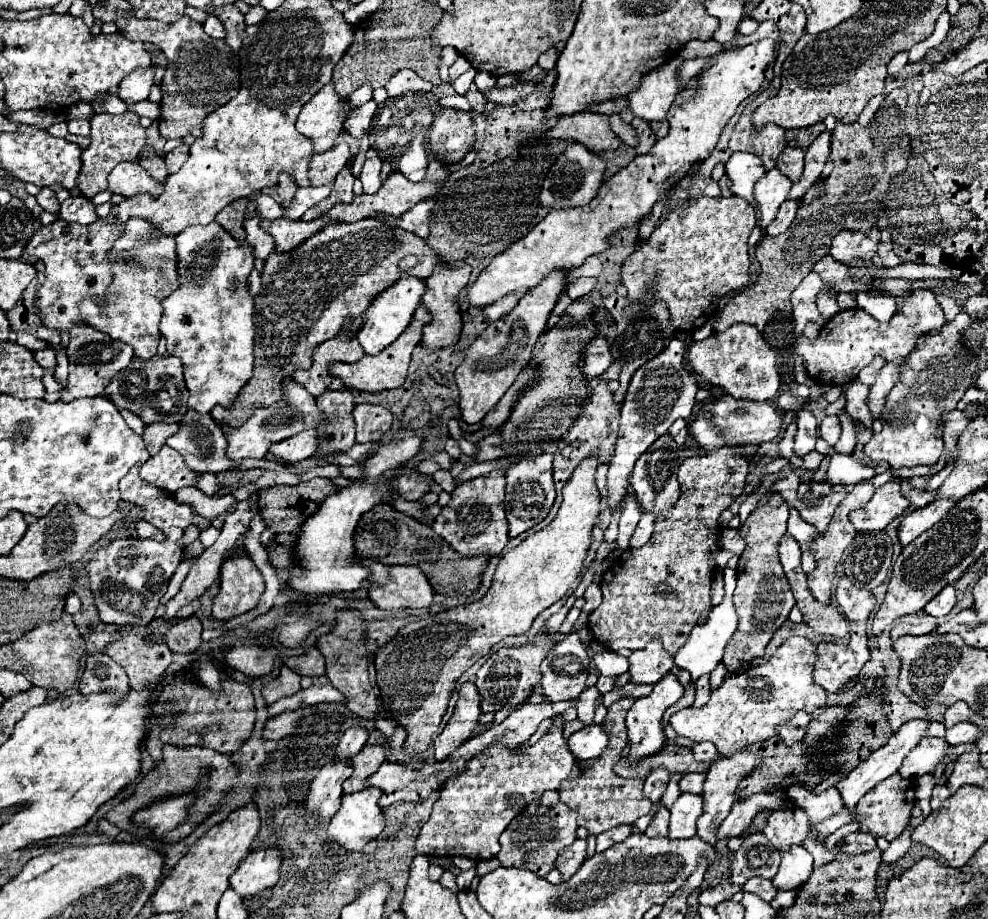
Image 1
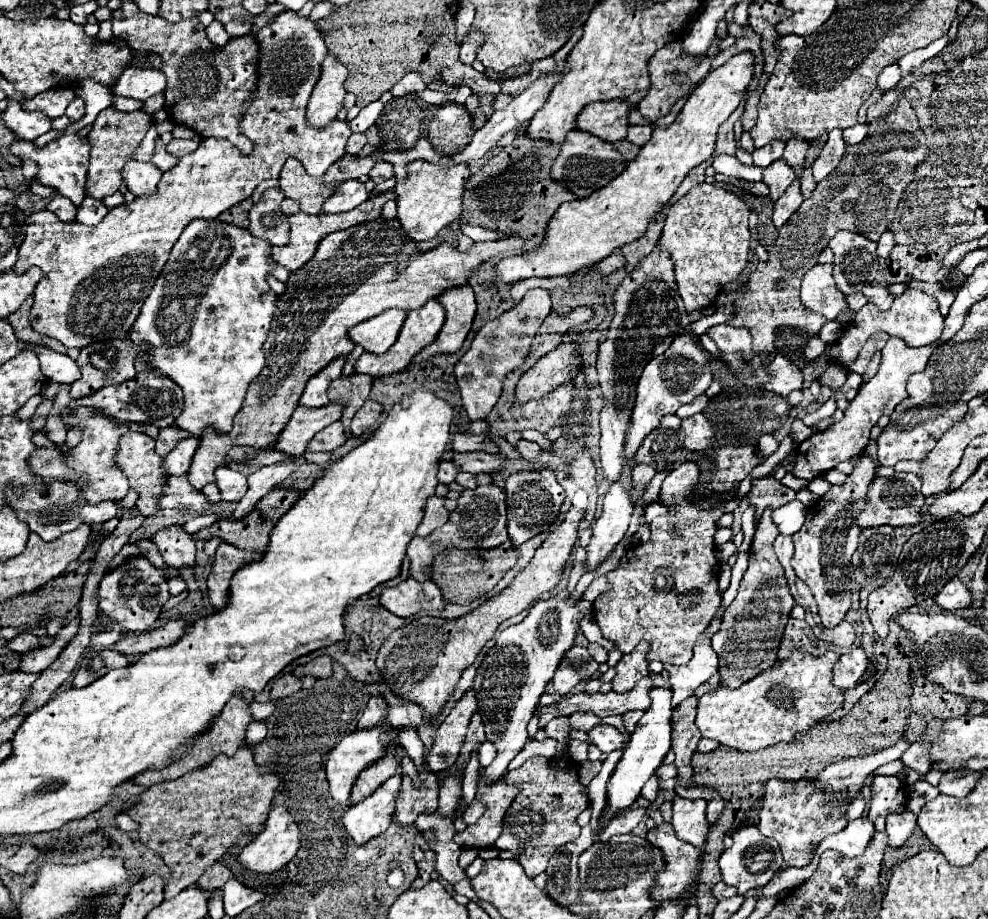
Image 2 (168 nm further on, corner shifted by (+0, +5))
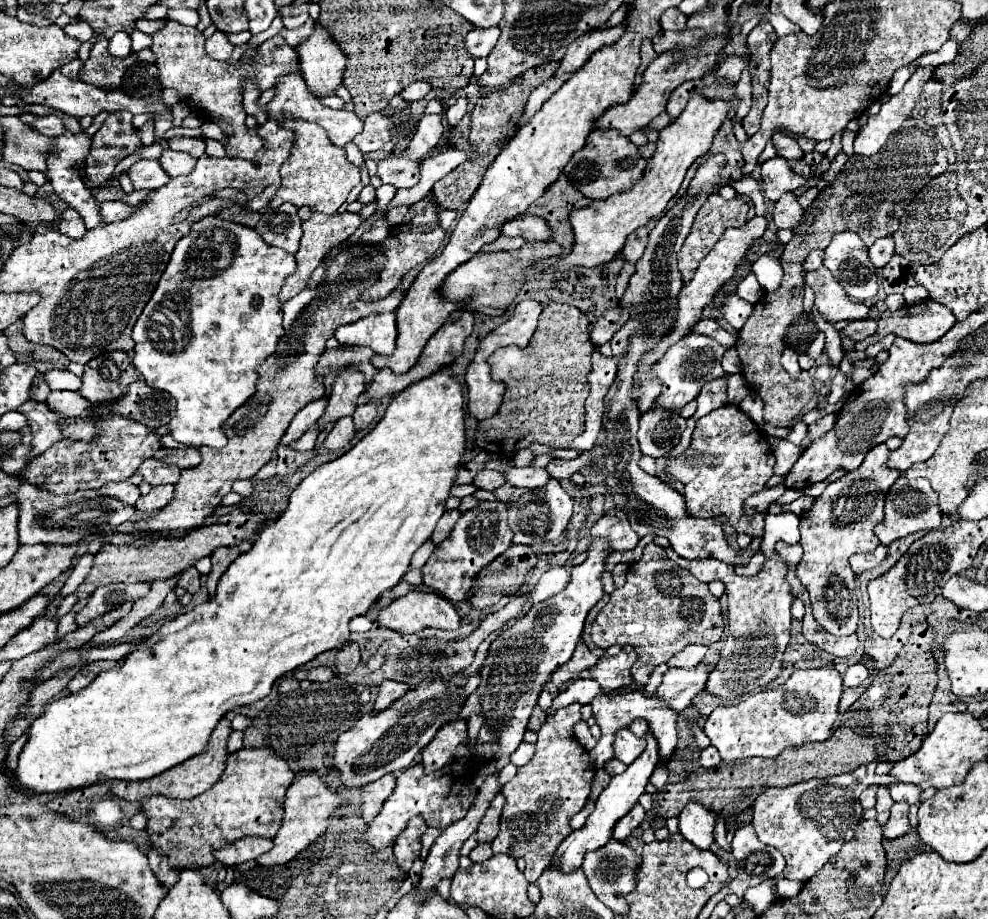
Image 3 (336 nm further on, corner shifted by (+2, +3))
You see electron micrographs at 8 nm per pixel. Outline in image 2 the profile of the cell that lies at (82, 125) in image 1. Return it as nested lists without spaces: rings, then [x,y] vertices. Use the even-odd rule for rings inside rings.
[[[74,97],[70,101],[70,105],[66,107],[66,115],[72,119],[72,121],[80,121],[84,117],[84,99],[80,97]]]

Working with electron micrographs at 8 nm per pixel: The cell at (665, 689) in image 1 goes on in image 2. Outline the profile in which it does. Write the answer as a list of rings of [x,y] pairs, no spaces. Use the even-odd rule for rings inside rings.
[[[654,687],[650,691],[650,697],[652,697],[652,707],[644,713],[644,717],[640,719],[640,723],[636,725],[636,731],[630,735],[630,743],[628,747],[624,749],[624,755],[622,759],[618,761],[614,773],[610,775],[608,779],[608,785],[606,785],[606,807],[602,811],[602,817],[600,817],[600,823],[598,823],[598,829],[594,831],[596,835],[612,821],[612,817],[622,811],[622,809],[628,809],[640,795],[640,789],[644,787],[644,783],[656,773],[656,769],[660,767],[662,759],[666,757],[666,753],[670,751],[670,733],[672,733],[672,725],[670,725],[670,719],[672,719],[672,705],[670,705],[670,699],[672,699],[672,691],[670,689],[660,689],[660,687]]]

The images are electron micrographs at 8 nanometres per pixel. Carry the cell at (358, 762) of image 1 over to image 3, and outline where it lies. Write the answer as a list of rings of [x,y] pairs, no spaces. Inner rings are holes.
[[[392,773],[384,775],[378,781],[372,781],[368,785],[364,785],[362,791],[362,803],[360,803],[360,811],[362,811],[362,819],[366,823],[372,821],[372,817],[376,815],[376,811],[380,811],[382,803],[388,799],[388,795],[392,793],[396,785],[396,777]]]

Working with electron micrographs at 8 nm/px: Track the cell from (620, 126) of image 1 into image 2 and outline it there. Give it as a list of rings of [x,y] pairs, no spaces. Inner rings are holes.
[[[630,125],[628,129],[628,141],[634,143],[634,145],[644,145],[652,135],[652,125]]]

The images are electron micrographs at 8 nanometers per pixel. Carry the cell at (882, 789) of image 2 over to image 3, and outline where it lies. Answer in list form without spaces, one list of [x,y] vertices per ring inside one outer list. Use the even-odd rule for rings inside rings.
[[[880,785],[878,787],[878,793],[876,793],[876,811],[878,811],[878,819],[876,821],[880,825],[884,825],[884,821],[888,819],[892,805],[894,805],[894,801],[890,797],[890,789],[884,787],[884,785]]]

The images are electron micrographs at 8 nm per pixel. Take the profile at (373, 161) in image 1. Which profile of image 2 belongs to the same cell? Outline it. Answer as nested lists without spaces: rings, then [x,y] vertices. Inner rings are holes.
[[[376,161],[374,169],[370,171],[370,177],[374,179],[374,183],[382,183],[382,181],[394,177],[394,175],[396,175],[394,167],[390,163],[386,163],[386,161]]]

